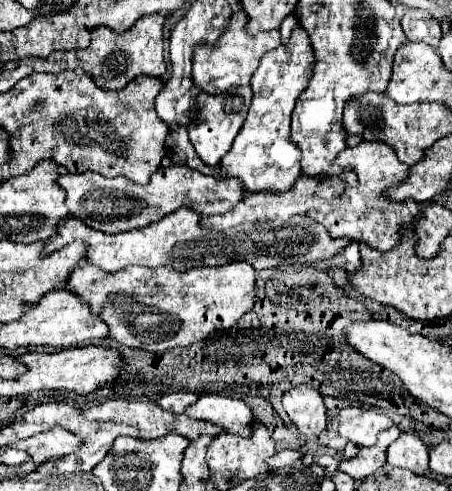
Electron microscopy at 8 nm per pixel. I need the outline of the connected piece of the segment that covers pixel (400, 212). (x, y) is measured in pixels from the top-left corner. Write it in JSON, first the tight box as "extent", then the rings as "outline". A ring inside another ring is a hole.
{"extent":[313,141,413,251],"outline":[[[363,141],[353,149],[343,149],[337,155],[335,163],[341,169],[351,167],[355,171],[359,191],[343,193],[339,203],[333,205],[333,209],[329,209],[329,215],[313,215],[313,221],[321,223],[333,239],[347,237],[353,241],[367,243],[379,251],[389,251],[399,241],[399,225],[407,223],[411,229],[413,213],[407,205],[389,203],[387,199],[383,199],[383,189],[401,183],[409,175],[409,165],[397,161],[397,155],[389,145],[377,141]]]}

